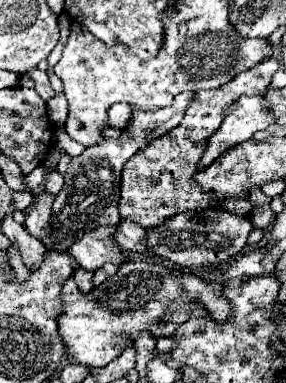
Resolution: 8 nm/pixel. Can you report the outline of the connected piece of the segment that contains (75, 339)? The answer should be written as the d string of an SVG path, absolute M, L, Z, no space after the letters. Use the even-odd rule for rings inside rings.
M144 259L144 261L128 261L110 279L106 279L102 285L94 287L90 293L82 293L74 285L74 279L70 277L62 287L62 301L64 301L64 305L62 305L62 313L58 317L58 331L66 345L66 353L72 355L76 359L76 363L80 363L80 365L106 367L112 359L116 359L120 355L120 349L112 343L114 337L126 333L126 335L132 335L132 339L136 339L142 329L148 329L156 339L170 337L178 329L178 325L182 325L190 317L190 301L194 301L194 297L190 297L190 293L178 289L178 285L174 285L174 279L170 277L170 273L166 273L166 269L162 269L162 265L154 265L154 261ZM158 315L166 317L164 325L154 323L154 319Z

